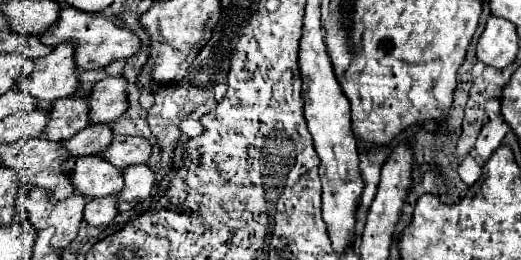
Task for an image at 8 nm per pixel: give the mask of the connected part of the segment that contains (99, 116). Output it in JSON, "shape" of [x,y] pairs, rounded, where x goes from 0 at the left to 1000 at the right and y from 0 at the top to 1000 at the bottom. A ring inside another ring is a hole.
{"shape":[[[238,288],[203,296],[177,335],[173,473],[215,473],[246,419],[246,350]]]}

